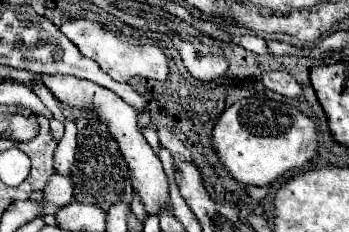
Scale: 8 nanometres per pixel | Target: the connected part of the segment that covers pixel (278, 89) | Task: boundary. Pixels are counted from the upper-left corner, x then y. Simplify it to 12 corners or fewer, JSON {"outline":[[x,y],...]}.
{"outline":[[270,72],[262,84],[286,98],[302,94],[300,84],[288,72]]}

